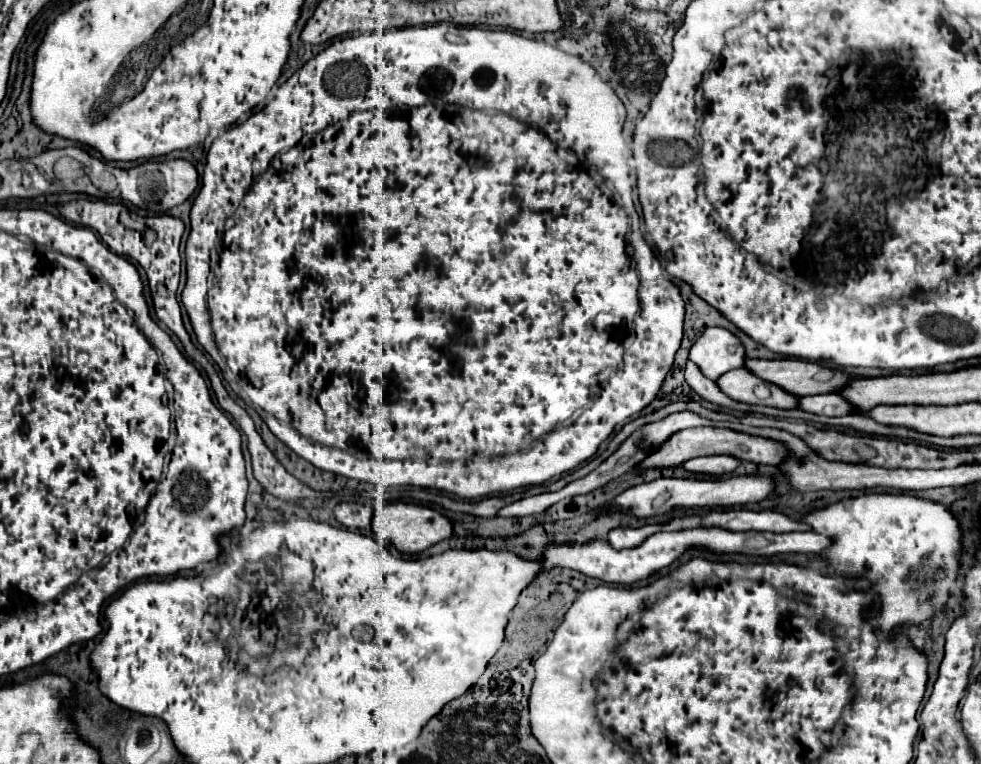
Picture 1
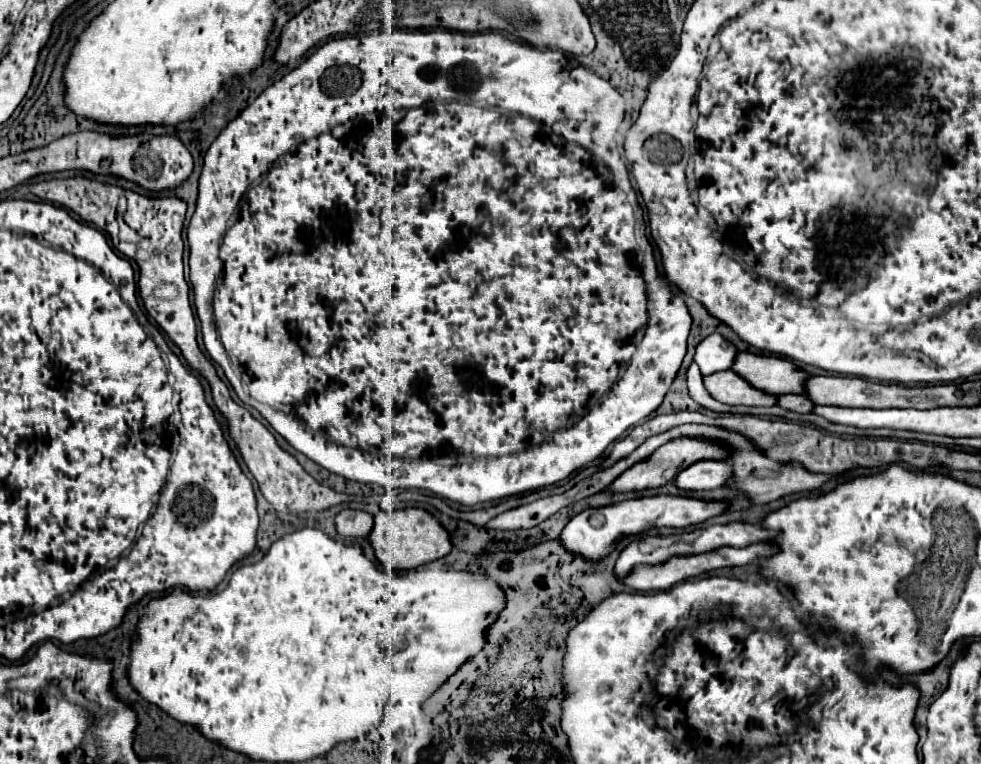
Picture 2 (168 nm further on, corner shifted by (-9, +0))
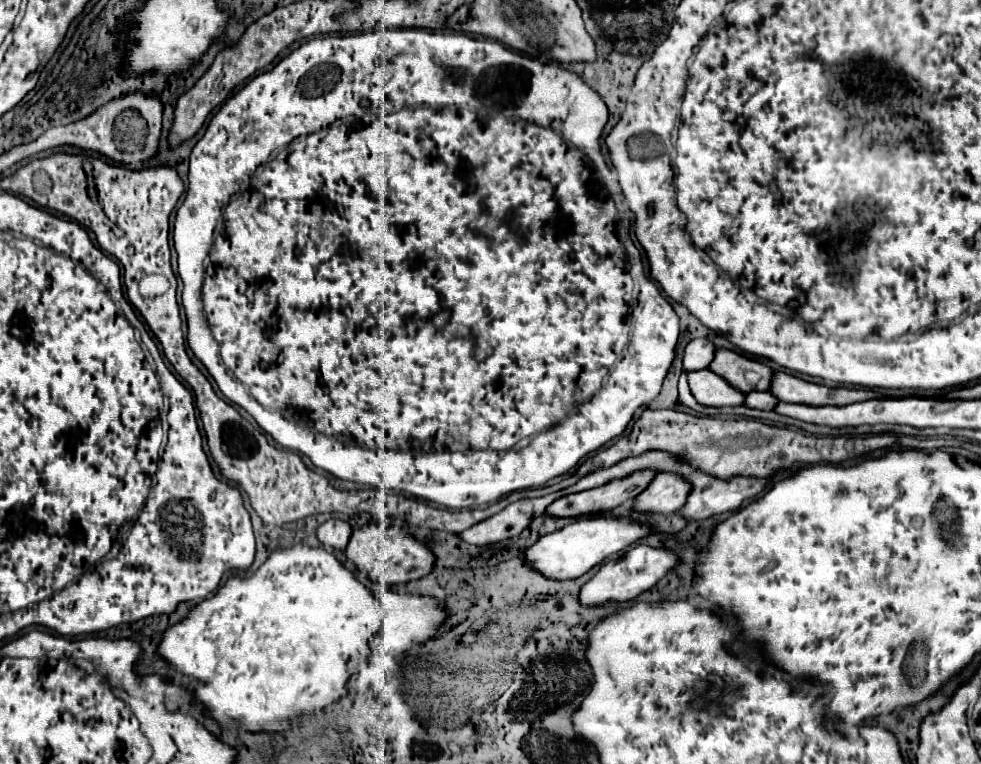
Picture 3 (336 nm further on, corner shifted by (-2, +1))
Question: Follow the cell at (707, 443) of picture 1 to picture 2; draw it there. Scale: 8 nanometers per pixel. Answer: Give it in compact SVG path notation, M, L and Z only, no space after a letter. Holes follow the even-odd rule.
M675 438L671 442L667 442L665 446L657 448L649 458L645 458L643 462L631 466L629 470L625 470L611 486L609 490L613 492L629 492L629 490L647 490L647 488L659 488L659 486L665 486L667 482L673 482L677 478L679 472L683 472L687 466L691 466L693 462L699 462L699 460L727 460L729 452L713 442L713 440L707 440L707 438Z

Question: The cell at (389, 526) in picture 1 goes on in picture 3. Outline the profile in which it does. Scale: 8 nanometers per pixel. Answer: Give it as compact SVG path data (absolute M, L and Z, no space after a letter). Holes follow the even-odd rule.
M386 523L366 525L354 531L344 555L360 571L364 571L372 583L378 583L382 587L416 581L434 569L434 555L428 551L424 543L410 537L402 527L390 527Z

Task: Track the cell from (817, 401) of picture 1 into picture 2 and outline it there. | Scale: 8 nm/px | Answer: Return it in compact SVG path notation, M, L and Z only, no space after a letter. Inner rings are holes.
M783 394L779 396L777 406L793 410L793 412L811 412L815 404L807 394Z

